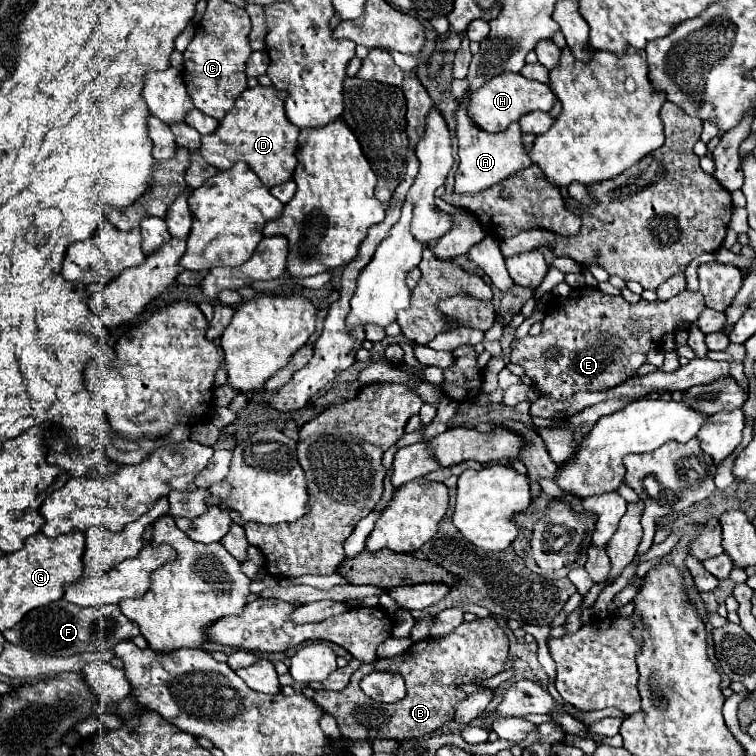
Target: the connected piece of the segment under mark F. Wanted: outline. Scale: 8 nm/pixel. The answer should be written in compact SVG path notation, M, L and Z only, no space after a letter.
M59 599L55 603L49 603L45 607L39 607L27 613L13 629L7 629L3 637L9 643L35 653L69 657L69 655L87 653L87 651L93 653L93 651L113 649L113 645L135 637L135 625L119 611L119 605L77 607L65 599Z

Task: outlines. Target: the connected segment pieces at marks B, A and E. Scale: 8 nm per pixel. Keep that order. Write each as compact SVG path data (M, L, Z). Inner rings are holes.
M475 619L473 623L461 623L455 631L443 637L429 637L413 643L413 651L386 659L377 659L375 663L363 663L353 675L345 689L341 691L317 691L315 703L339 723L341 735L351 741L373 741L373 739L421 739L435 733L445 723L453 719L457 701L467 697L459 689L463 683L475 683L495 677L505 671L509 655L509 639L503 627L493 619ZM371 671L397 671L405 679L407 697L397 703L377 703L367 699L361 691L359 681Z
M463 99L457 109L457 139L459 139L459 167L455 171L455 191L457 193L479 193L489 185L497 185L511 177L513 173L531 165L531 159L521 141L518 122L499 133L485 133L471 123L467 117L467 101Z
M595 287L573 289L569 297L551 297L545 309L545 319L541 321L543 331L537 337L523 337L511 343L511 363L517 363L525 369L525 375L531 377L533 387L547 397L553 399L569 399L577 391L607 391L615 385L621 385L629 377L635 377L639 367L647 363L645 355L651 349L661 347L661 339L665 333L675 329L675 323L697 321L705 309L705 301L701 293L681 291L681 295L671 297L667 301L639 301L637 305L629 305L621 295L605 295ZM551 349L561 349L563 353L555 359L549 357Z

